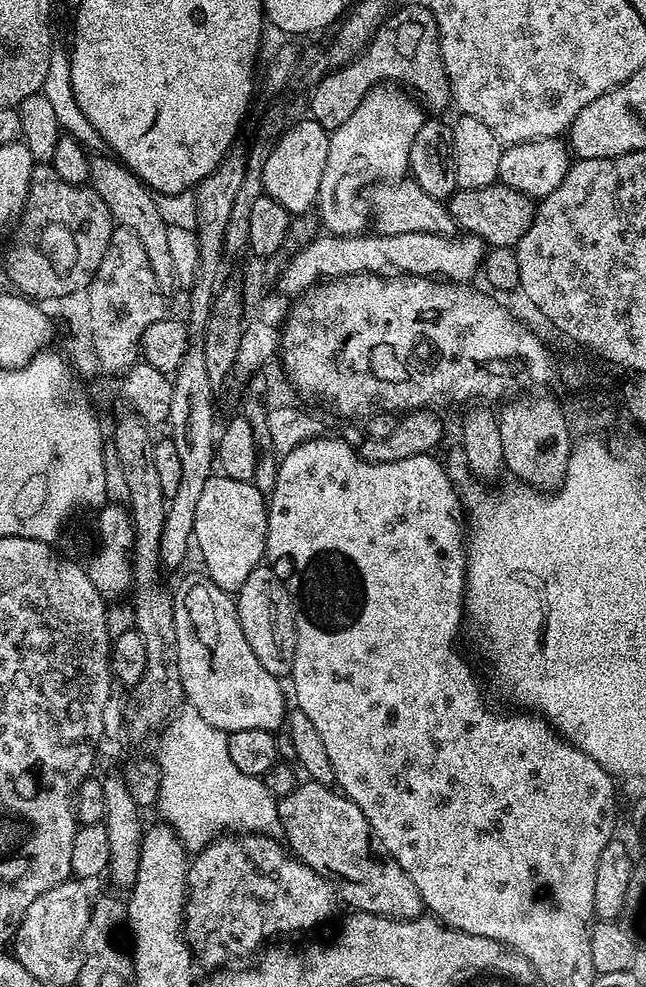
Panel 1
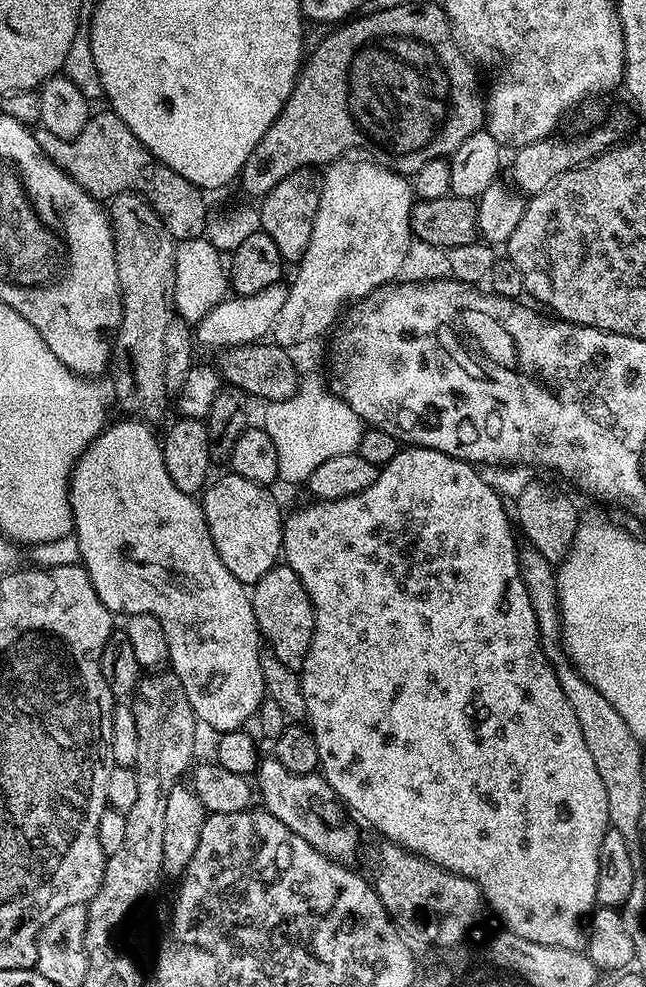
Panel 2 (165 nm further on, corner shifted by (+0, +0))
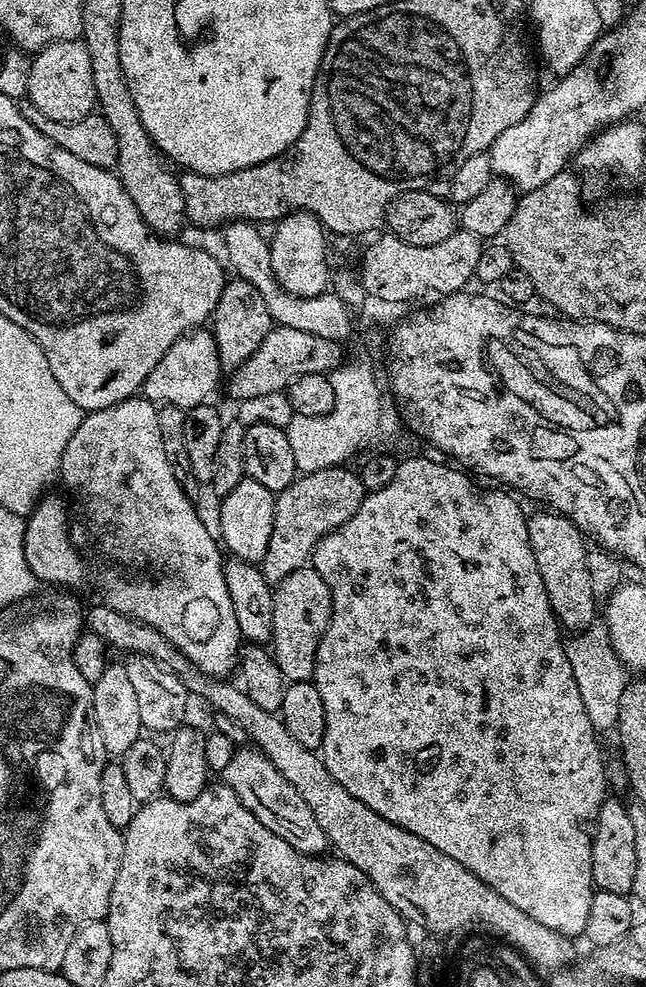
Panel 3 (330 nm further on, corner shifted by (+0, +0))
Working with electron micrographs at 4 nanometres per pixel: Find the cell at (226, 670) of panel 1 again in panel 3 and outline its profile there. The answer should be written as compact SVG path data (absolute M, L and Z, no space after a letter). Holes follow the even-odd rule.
M137 394L106 410L87 413L84 421L78 426L78 430L74 430L74 438L70 438L70 442L66 442L66 450L62 450L58 480L59 483L64 483L65 490L63 489L63 491L67 493L70 500L70 495L72 495L71 503L74 508L74 503L76 503L76 508L80 511L81 518L84 519L84 536L88 539L93 554L100 559L100 588L104 591L103 603L118 610L118 614L129 616L131 620L137 620L158 630L158 634L162 634L177 650L186 654L186 658L190 658L190 662L194 662L194 666L198 666L198 670L205 672L209 678L228 678L233 675L234 669L237 667L242 651L242 641L238 630L238 618L234 618L234 605L230 603L230 590L226 590L225 557L220 556L222 548L213 529L211 532L204 525L203 518L196 513L196 508L192 505L191 498L188 497L189 493L180 485L178 478L174 478L174 470L170 470L170 462L166 458L166 450L162 446L162 433L158 430L156 410L157 405L153 404L151 400L145 400L143 395Z

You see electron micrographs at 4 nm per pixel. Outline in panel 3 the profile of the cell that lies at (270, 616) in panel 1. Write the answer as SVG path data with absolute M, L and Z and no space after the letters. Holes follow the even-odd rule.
M311 566L294 570L285 580L275 585L272 597L274 598L274 634L270 641L270 651L278 662L278 670L282 670L285 681L302 682L312 680L316 675L316 655L318 646L322 642L322 634L326 634L328 623L332 617L332 591L330 586Z

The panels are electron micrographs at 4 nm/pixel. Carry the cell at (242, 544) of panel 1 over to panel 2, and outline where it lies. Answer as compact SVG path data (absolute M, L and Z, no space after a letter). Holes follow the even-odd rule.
M227 474L221 480L213 479L202 493L204 517L218 550L218 558L246 586L257 584L270 569L276 567L284 547L284 526L280 504L271 487L250 482L235 474Z

